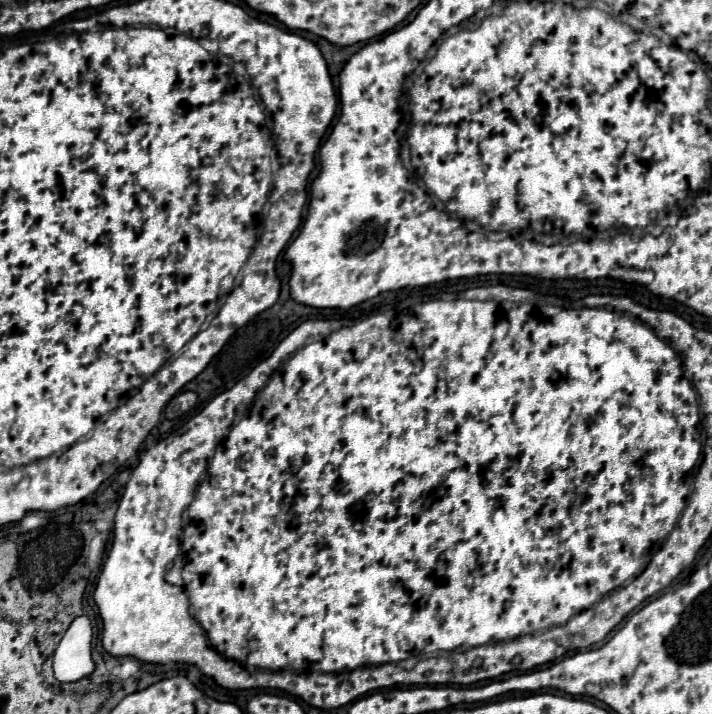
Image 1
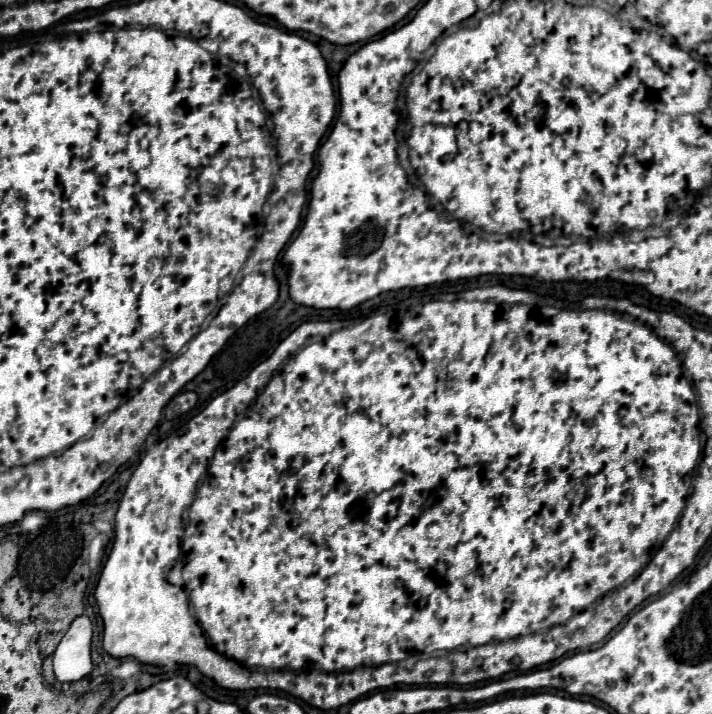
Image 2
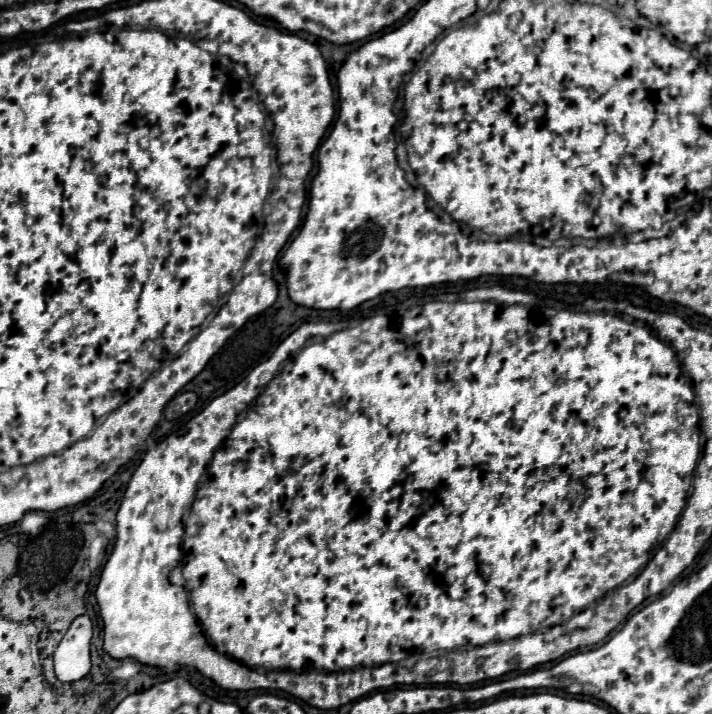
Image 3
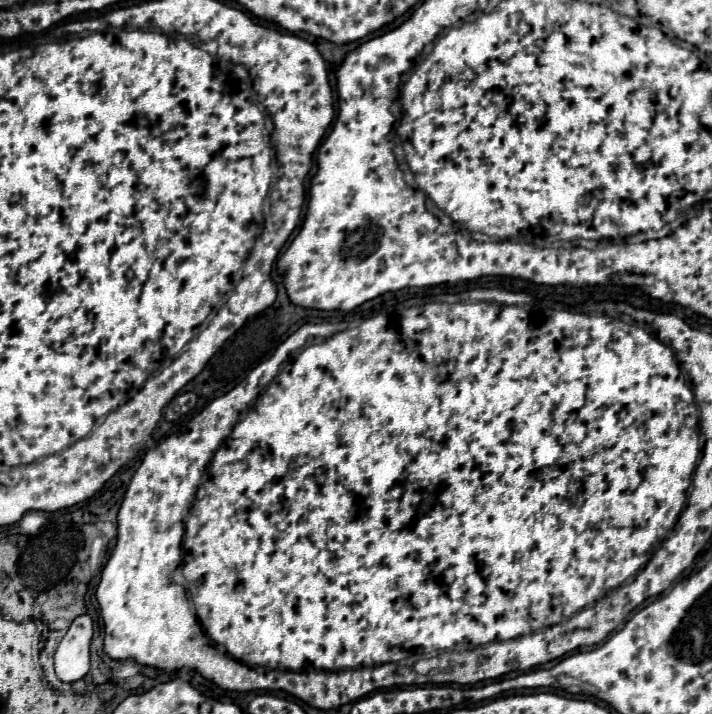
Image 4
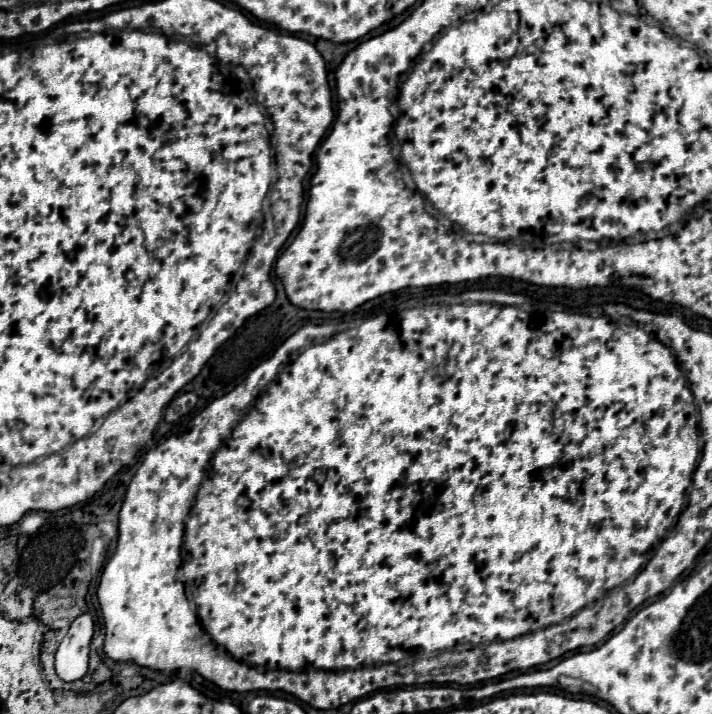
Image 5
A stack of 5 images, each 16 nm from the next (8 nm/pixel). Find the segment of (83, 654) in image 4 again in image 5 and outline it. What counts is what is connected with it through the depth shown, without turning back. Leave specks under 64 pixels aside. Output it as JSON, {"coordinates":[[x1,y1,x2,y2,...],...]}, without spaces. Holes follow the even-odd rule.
{"coordinates":[[82,614,72,622,66,638,56,650,56,674,64,682,76,681,86,674,92,634,94,622,90,614]]}

